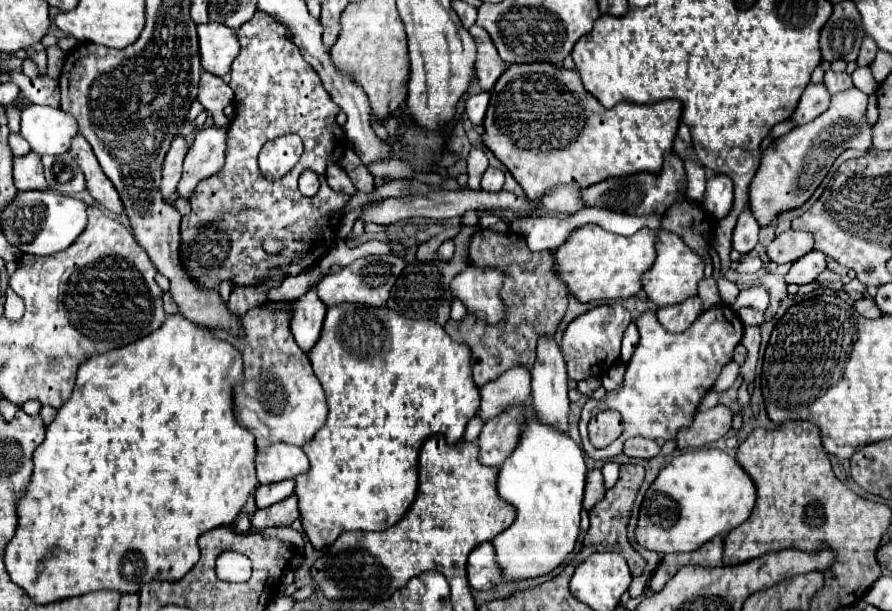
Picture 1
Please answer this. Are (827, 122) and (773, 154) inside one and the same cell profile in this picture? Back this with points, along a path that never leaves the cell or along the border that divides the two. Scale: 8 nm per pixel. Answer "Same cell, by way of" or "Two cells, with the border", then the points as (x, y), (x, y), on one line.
Same cell, by way of (805, 142), (786, 153)

